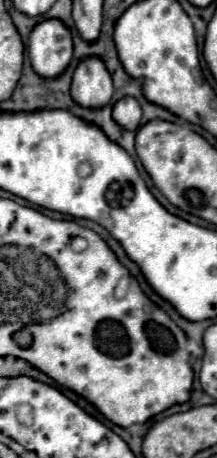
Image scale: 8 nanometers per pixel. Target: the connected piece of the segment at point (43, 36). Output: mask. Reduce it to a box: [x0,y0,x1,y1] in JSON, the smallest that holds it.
[28,19,72,77]

